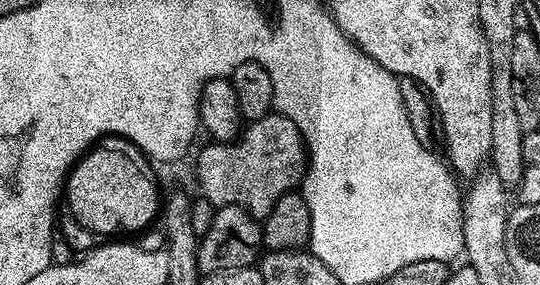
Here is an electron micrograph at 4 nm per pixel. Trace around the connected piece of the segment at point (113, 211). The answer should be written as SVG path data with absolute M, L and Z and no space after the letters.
M125 141L120 144L122 147L101 147L105 145L97 145L85 152L80 159L73 165L72 171L69 172L63 184L63 199L71 209L71 213L75 213L75 221L79 221L79 225L83 225L87 229L91 229L93 234L98 237L129 237L132 231L141 231L153 218L159 215L159 199L157 203L157 183L153 180L153 175L149 172L146 156L142 155L141 150L134 147L132 142Z

